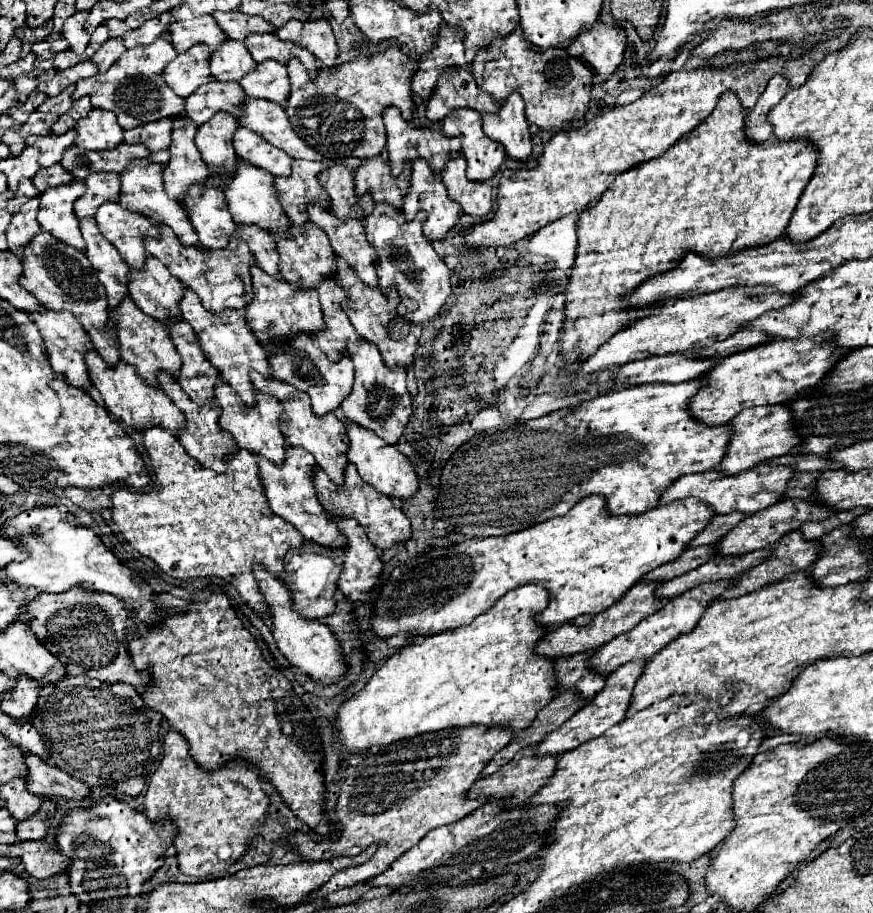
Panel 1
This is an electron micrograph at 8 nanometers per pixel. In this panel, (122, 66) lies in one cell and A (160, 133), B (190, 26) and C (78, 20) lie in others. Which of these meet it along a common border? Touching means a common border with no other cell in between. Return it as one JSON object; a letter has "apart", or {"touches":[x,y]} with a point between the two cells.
{"A":{"touches":[148,122]},"B":{"touches":[174,47]},"C":"apart"}

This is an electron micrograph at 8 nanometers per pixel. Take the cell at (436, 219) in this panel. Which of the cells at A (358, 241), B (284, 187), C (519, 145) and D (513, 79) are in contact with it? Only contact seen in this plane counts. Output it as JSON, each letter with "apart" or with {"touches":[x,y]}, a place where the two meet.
{"A":"apart","B":"apart","C":"apart","D":"apart"}

